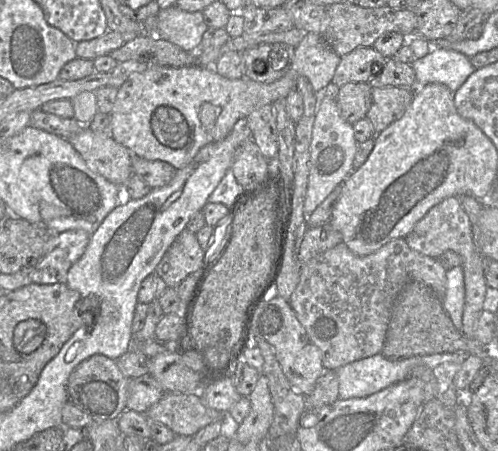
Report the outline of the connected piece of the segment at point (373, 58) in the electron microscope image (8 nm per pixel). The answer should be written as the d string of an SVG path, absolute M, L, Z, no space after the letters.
M373 46L357 47L341 56L332 82L339 88L351 82L368 82L373 86L373 68L378 75L389 58L380 54Z

